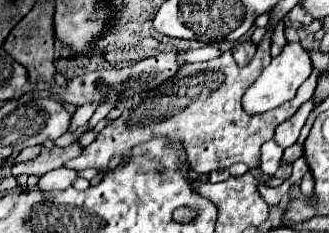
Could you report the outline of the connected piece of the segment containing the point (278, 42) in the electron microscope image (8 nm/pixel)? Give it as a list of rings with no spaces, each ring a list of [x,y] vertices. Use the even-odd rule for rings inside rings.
[[[280,23],[280,25],[276,27],[276,31],[272,33],[272,57],[276,57],[276,55],[284,49],[284,45],[286,45],[286,39],[284,39],[284,25]]]

